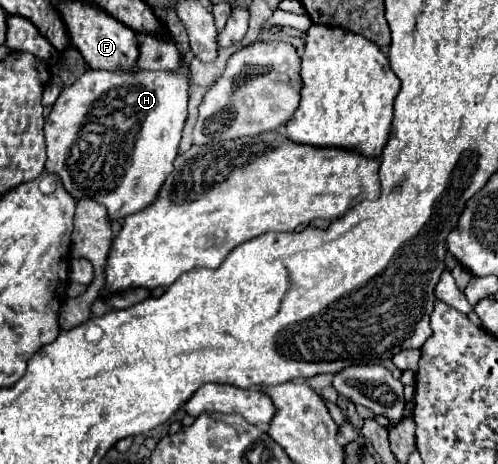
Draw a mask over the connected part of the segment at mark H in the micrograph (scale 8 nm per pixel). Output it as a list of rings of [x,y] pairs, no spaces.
[[[181,62],[181,68],[175,72],[137,72],[137,74],[125,74],[125,72],[97,72],[97,70],[87,70],[81,78],[77,78],[77,82],[69,88],[65,88],[61,92],[61,96],[57,98],[57,102],[53,104],[47,120],[45,120],[45,144],[47,144],[47,162],[45,162],[45,170],[53,172],[61,178],[65,190],[75,198],[75,200],[95,200],[99,204],[103,204],[107,208],[109,220],[121,220],[129,214],[141,212],[143,208],[155,204],[157,196],[159,196],[159,188],[163,186],[163,180],[171,174],[173,162],[179,154],[179,140],[181,140],[181,132],[187,120],[187,64]]]

